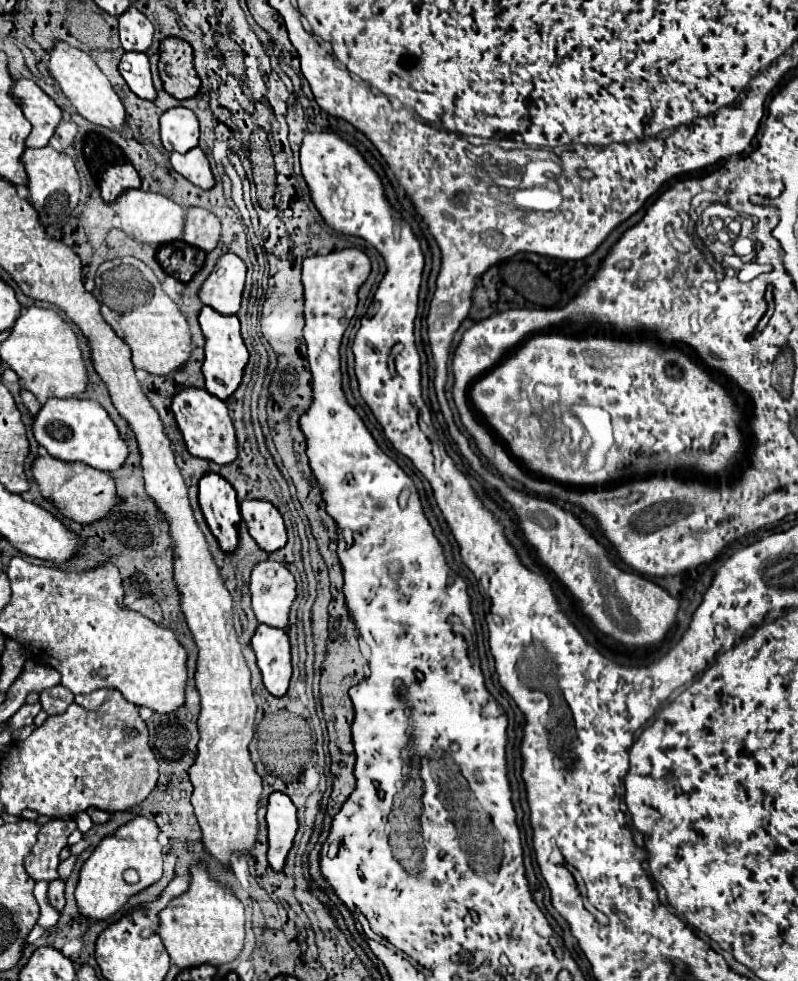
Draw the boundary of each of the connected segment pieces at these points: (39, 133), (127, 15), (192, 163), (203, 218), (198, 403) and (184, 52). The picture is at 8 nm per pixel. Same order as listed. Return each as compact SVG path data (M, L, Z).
M17 80L11 88L13 98L19 102L21 112L31 122L31 134L25 140L27 148L43 148L61 122L61 108L33 82Z
M129 6L119 18L119 40L127 52L145 52L151 46L153 24L135 8Z
M199 146L189 150L187 154L171 154L171 164L183 178L193 182L195 186L199 186L203 190L213 188L215 180L213 180L211 168Z
M197 206L187 208L185 226L183 226L183 240L187 244L209 252L217 246L219 232L221 232L221 224L215 214Z
M183 388L175 398L171 400L171 410L175 414L177 426L183 434L187 450L205 460L213 460L217 464L229 464L237 458L237 444L235 444L235 430L227 412L227 406L223 400L215 398L203 388Z
M165 38L159 44L159 76L163 88L183 100L199 90L199 78L193 68L193 48L181 38Z

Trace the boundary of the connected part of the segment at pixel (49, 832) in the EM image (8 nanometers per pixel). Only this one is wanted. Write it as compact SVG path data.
M49 820L43 824L39 830L39 838L35 844L35 850L25 862L25 868L33 880L55 880L57 876L57 866L59 866L59 854L67 846L67 836L75 830L73 820Z

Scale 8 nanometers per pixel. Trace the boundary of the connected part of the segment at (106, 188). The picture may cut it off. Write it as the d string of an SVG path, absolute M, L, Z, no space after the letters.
M129 162L123 164L113 164L107 166L107 170L101 174L101 196L105 202L113 202L117 198L117 194L121 194L127 188L139 188L141 180L137 170L133 170L133 166Z

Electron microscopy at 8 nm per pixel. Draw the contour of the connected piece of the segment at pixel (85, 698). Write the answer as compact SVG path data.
M103 688L103 690L95 690L91 694L79 694L79 696L75 696L75 702L85 710L97 710L103 704L105 696L107 696L107 690Z

